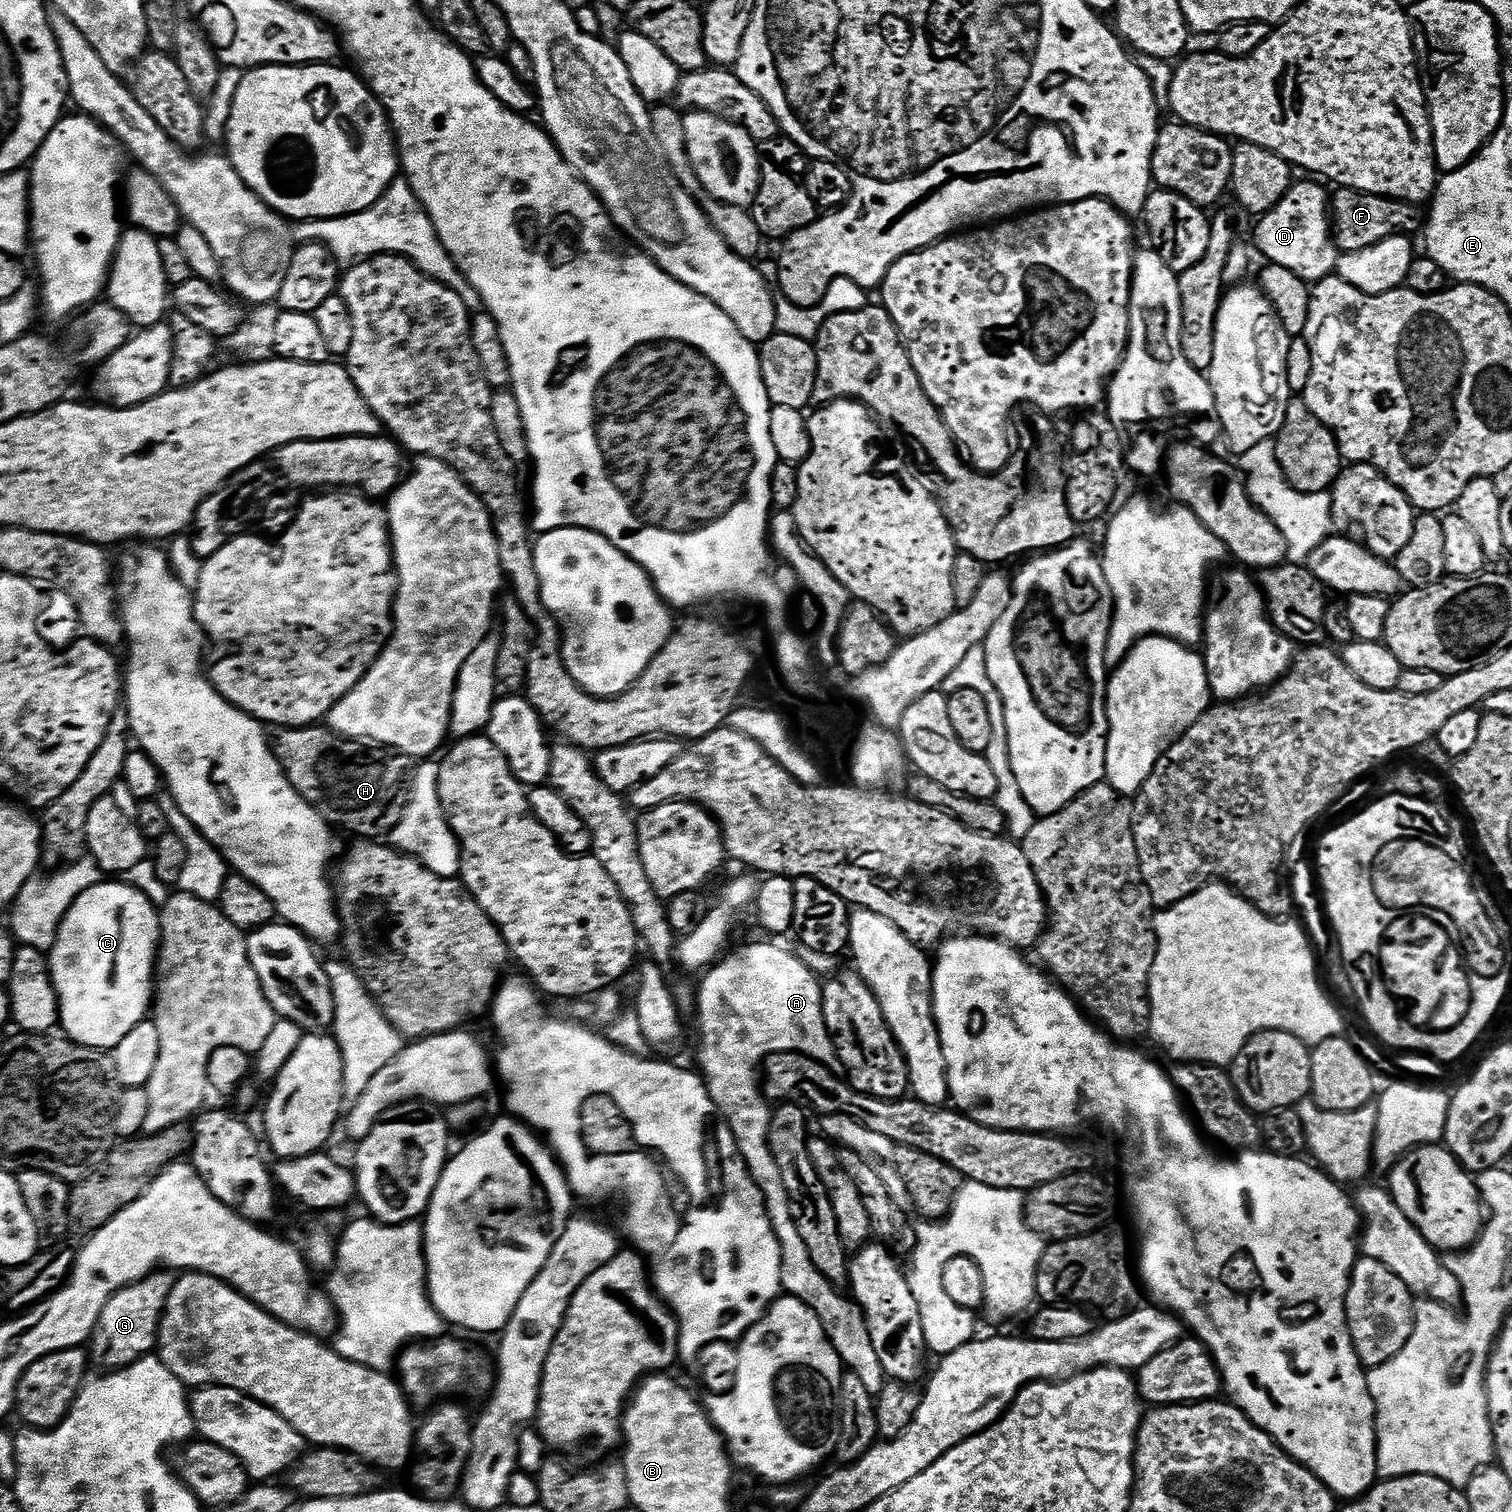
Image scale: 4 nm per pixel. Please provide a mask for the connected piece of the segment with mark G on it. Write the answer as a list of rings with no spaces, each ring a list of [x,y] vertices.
[[[157,1270],[150,1273],[145,1280],[128,1284],[118,1290],[110,1298],[110,1302],[102,1306],[102,1314],[90,1337],[90,1360],[95,1367],[96,1364],[100,1367],[97,1369],[125,1368],[157,1351],[160,1319],[170,1298],[170,1290],[175,1284],[176,1276],[171,1271]]]

